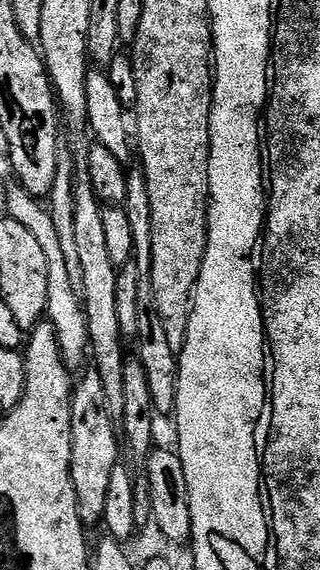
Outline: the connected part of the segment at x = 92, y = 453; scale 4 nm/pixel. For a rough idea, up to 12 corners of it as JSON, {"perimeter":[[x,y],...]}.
{"perimeter":[[96,370],[71,406],[71,482],[86,529],[100,525],[119,428]]}

